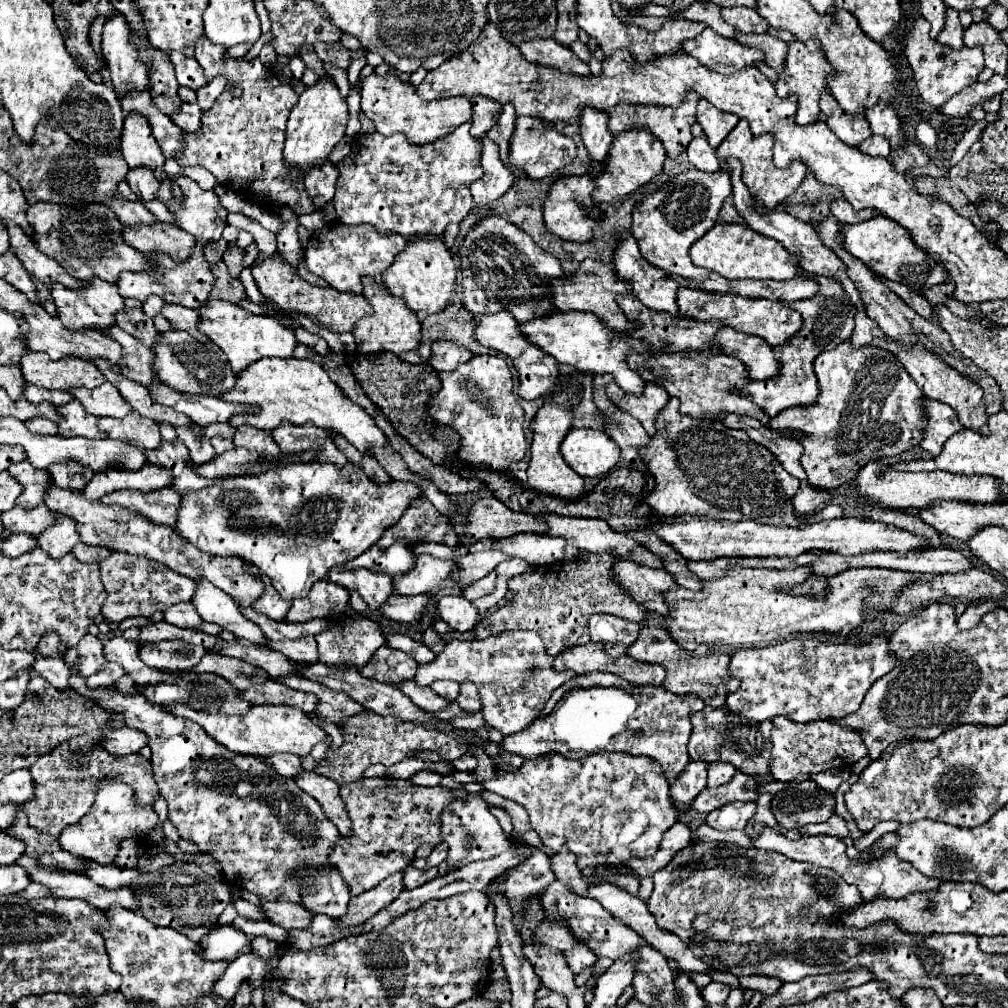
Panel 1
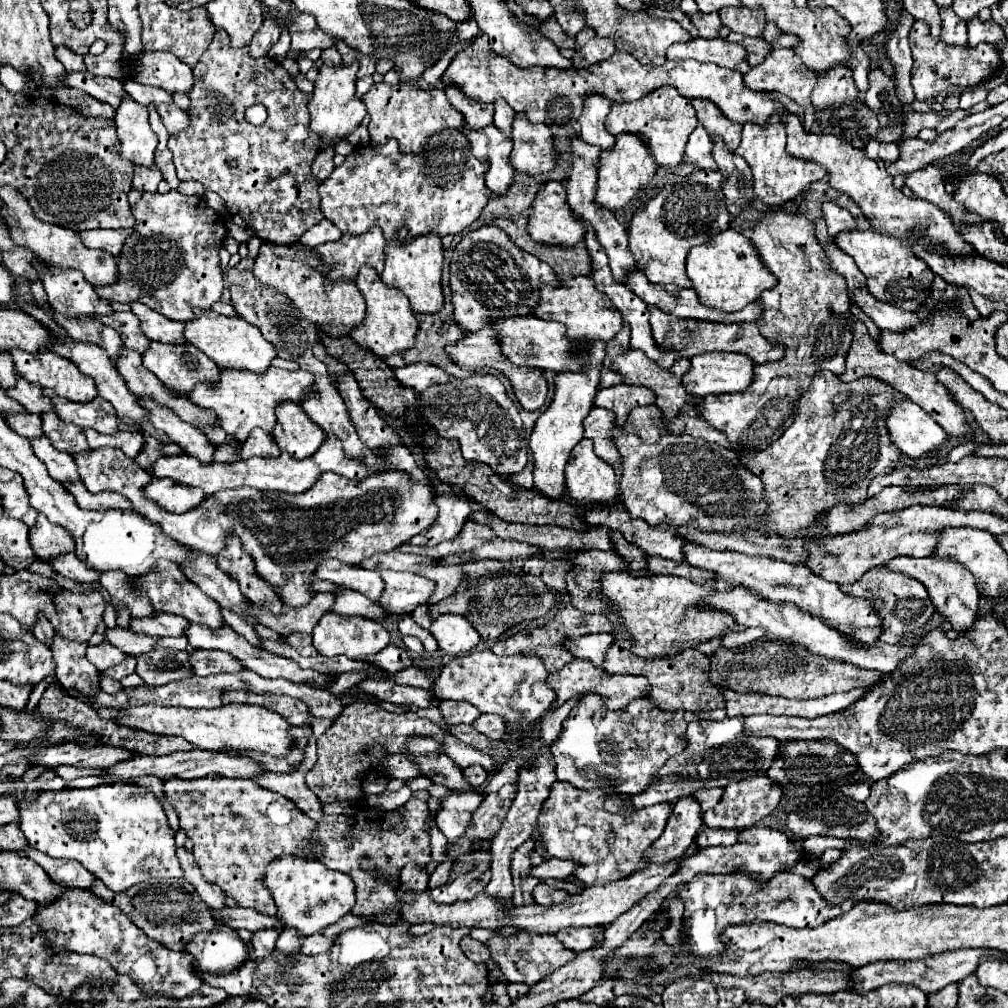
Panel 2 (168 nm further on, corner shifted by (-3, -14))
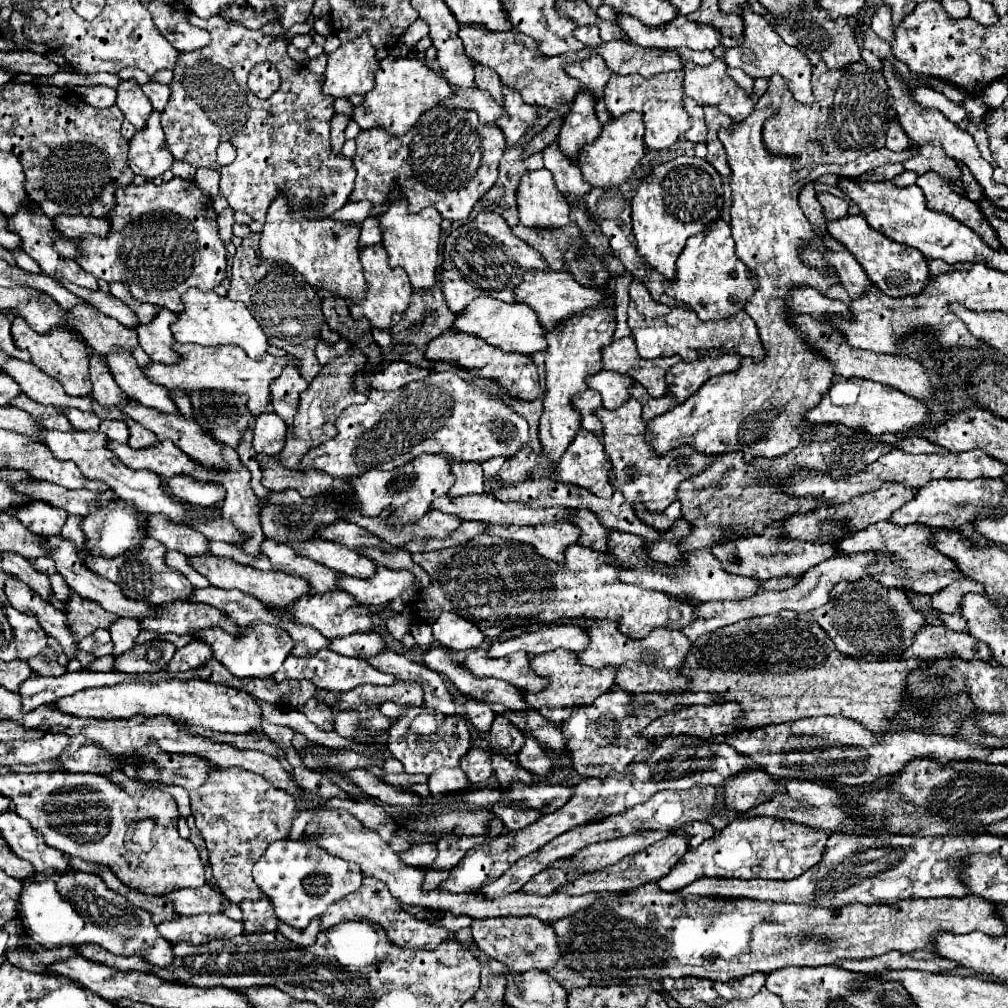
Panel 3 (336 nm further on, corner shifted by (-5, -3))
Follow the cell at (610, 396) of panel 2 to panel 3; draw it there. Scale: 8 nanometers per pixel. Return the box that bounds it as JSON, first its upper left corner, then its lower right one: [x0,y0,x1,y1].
[586,371,636,409]

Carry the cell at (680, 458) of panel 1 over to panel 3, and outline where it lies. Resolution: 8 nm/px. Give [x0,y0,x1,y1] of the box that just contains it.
[596,399,720,513]

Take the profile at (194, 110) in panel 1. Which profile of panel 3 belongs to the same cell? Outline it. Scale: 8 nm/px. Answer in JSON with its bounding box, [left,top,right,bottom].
[142,83,172,111]

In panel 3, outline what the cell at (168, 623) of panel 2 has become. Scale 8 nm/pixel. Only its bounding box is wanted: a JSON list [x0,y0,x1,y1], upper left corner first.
[52,537,154,619]

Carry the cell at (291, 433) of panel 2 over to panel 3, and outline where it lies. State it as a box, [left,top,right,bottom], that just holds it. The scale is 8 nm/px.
[270,367,308,429]

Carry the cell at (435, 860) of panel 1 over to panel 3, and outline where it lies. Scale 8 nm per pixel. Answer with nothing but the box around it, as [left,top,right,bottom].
[424,869,450,891]

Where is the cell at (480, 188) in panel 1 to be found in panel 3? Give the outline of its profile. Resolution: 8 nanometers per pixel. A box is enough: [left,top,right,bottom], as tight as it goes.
[458,91,504,125]

